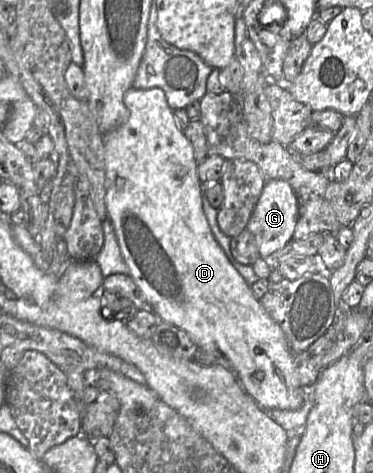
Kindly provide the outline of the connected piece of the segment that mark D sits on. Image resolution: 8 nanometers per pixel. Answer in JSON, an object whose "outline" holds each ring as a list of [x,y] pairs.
{"outline":[[[131,88],[123,97],[124,105],[128,111],[125,123],[112,131],[102,135],[105,157],[105,204],[122,257],[129,268],[129,275],[142,292],[149,308],[153,310],[159,320],[171,323],[185,330],[192,341],[208,353],[220,355],[227,361],[227,365],[236,374],[244,391],[255,400],[264,410],[295,410],[304,401],[304,387],[301,386],[297,371],[294,367],[293,356],[287,339],[280,326],[269,316],[264,307],[257,300],[241,274],[228,260],[223,249],[216,241],[203,210],[201,195],[205,189],[198,178],[198,163],[194,157],[194,150],[179,127],[174,111],[169,107],[164,91],[160,88],[135,89]]]}

